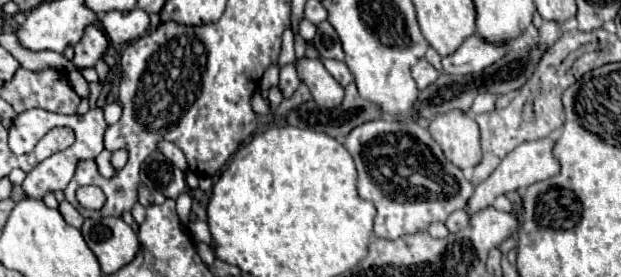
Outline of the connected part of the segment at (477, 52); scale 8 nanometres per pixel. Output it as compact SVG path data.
M470 36L464 40L464 44L452 54L444 58L444 74L472 74L472 72L482 72L496 60L500 60L508 50L508 44L486 44L486 40L478 40L478 36Z

